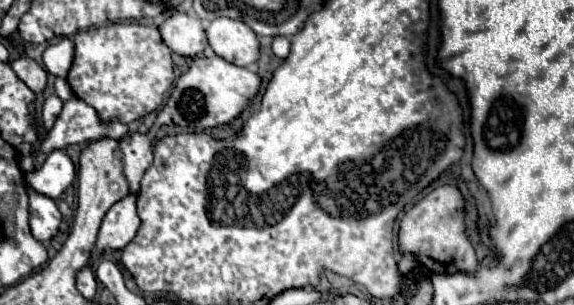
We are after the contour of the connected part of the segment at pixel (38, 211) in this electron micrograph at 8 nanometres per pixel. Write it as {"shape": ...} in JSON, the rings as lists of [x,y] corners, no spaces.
{"shape":[[[28,189],[28,197],[30,197],[30,229],[32,229],[32,235],[46,243],[50,241],[52,237],[56,237],[58,233],[58,227],[60,227],[60,221],[62,221],[62,215],[56,207],[56,203],[44,195],[38,195],[34,191]]]}

